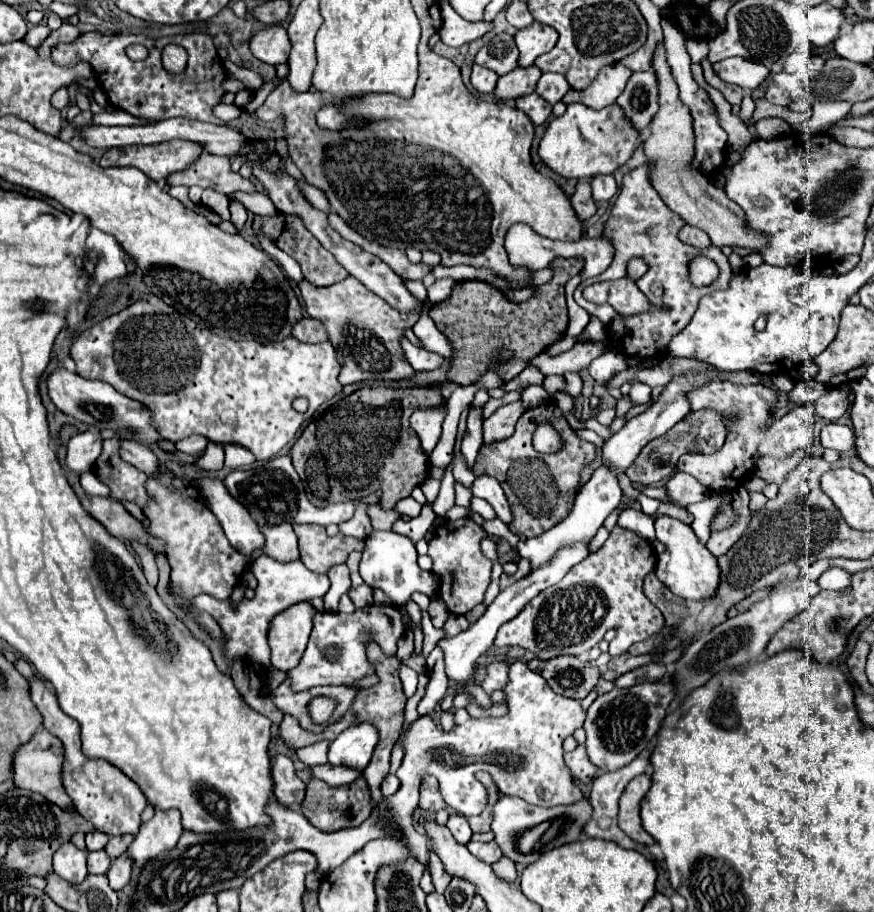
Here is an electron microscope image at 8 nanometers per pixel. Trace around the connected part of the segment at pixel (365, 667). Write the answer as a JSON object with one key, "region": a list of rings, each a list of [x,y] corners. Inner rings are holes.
{"region":[[[366,606],[358,608],[352,614],[328,614],[318,612],[314,616],[314,628],[308,640],[308,648],[292,672],[288,676],[292,678],[294,690],[308,690],[318,684],[354,684],[366,676],[376,674],[376,664],[368,660],[364,644],[368,640],[368,632],[374,634],[374,640],[380,644],[380,648],[386,652],[388,658],[396,656],[396,642],[404,634],[406,626],[402,620],[402,610],[398,606]]]}

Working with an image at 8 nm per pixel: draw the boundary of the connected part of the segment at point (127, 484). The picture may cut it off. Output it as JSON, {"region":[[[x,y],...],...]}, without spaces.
{"region":[[[110,438],[102,442],[102,454],[94,464],[96,478],[110,488],[110,498],[116,502],[134,502],[140,508],[150,500],[146,492],[146,474],[120,458],[120,440]]]}

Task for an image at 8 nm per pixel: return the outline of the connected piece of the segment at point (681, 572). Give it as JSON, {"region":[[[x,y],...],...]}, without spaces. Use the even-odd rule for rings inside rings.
{"region":[[[656,516],[656,538],[666,544],[666,552],[658,556],[656,562],[656,576],[670,592],[674,592],[678,598],[684,600],[706,600],[712,598],[720,584],[720,568],[716,558],[708,552],[706,546],[698,542],[692,528],[672,516]]]}

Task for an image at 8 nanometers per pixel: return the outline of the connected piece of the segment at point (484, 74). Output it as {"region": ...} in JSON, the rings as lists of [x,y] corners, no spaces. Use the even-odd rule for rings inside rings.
{"region":[[[476,64],[472,66],[472,76],[470,76],[470,82],[472,86],[482,92],[482,94],[488,94],[496,88],[496,80],[498,80],[498,74],[496,72],[490,72],[486,68],[478,68]]]}

